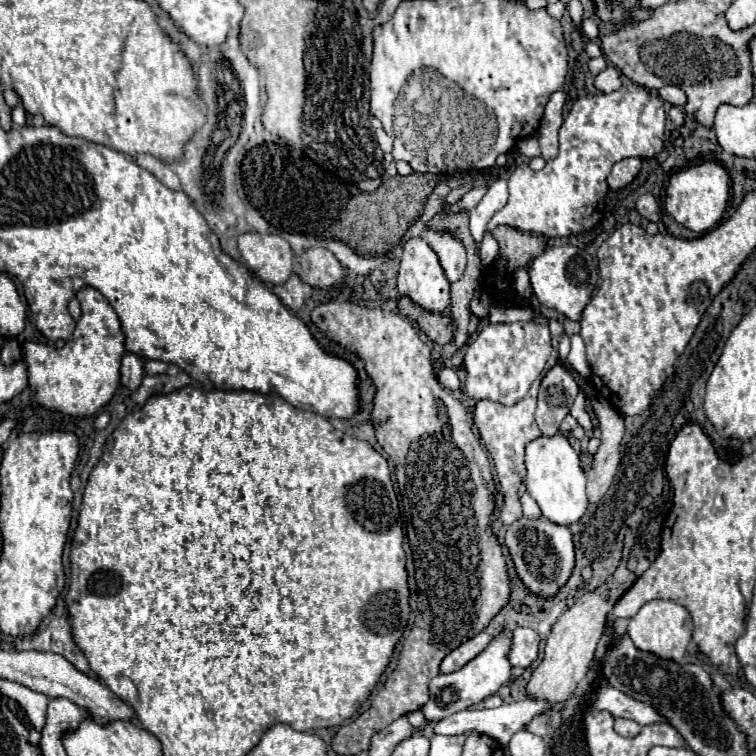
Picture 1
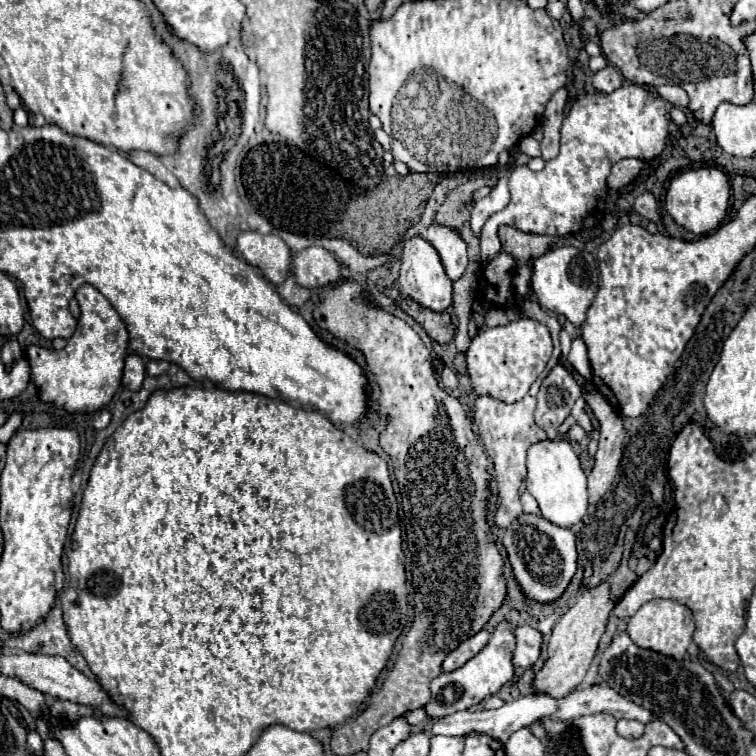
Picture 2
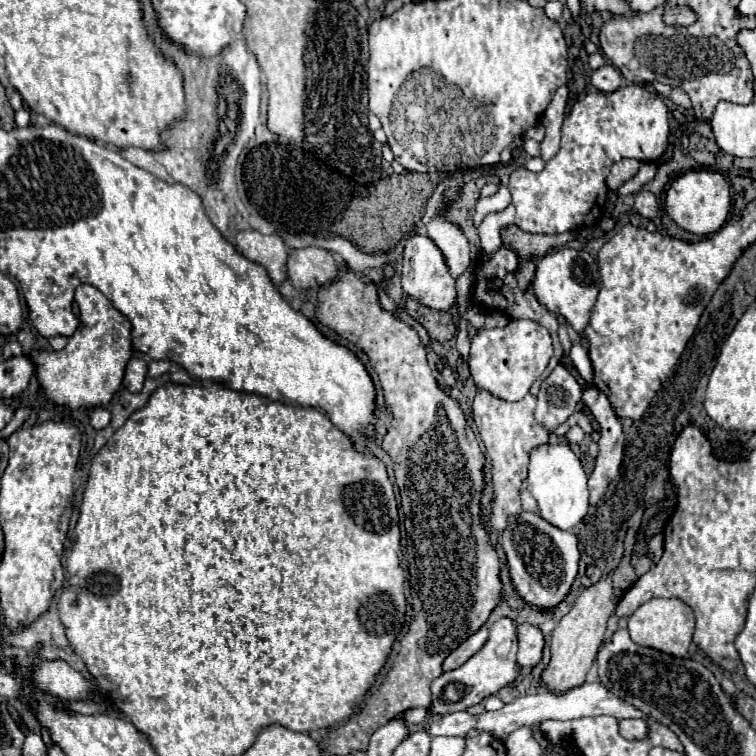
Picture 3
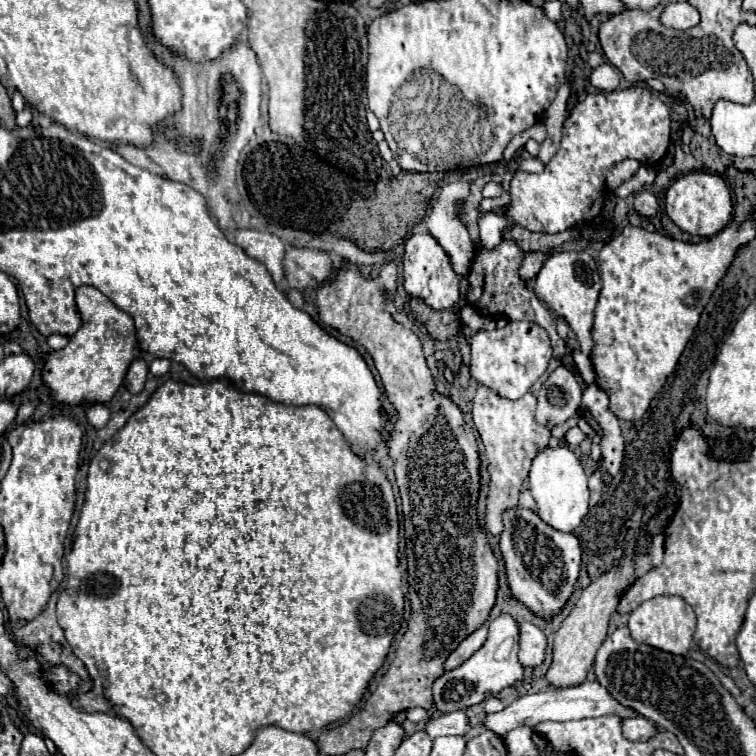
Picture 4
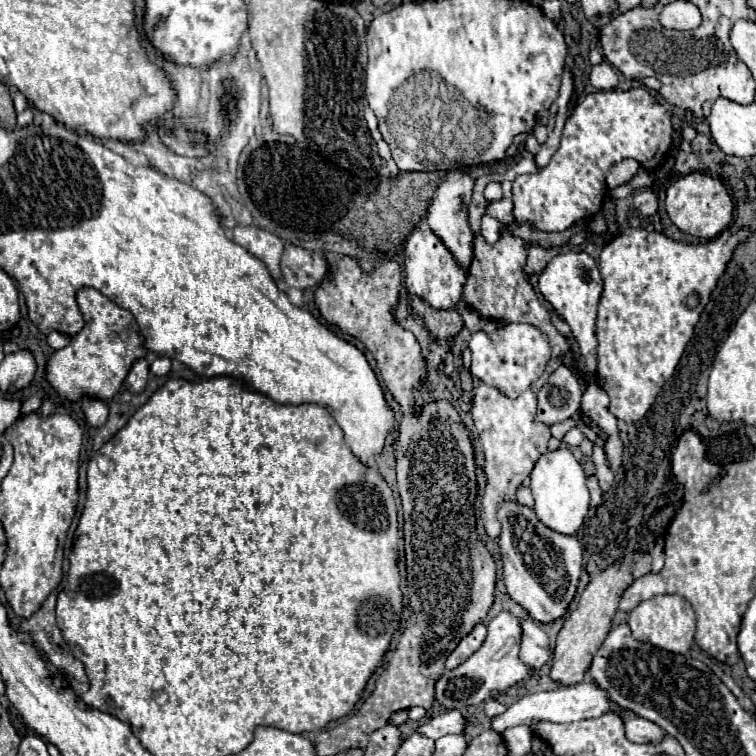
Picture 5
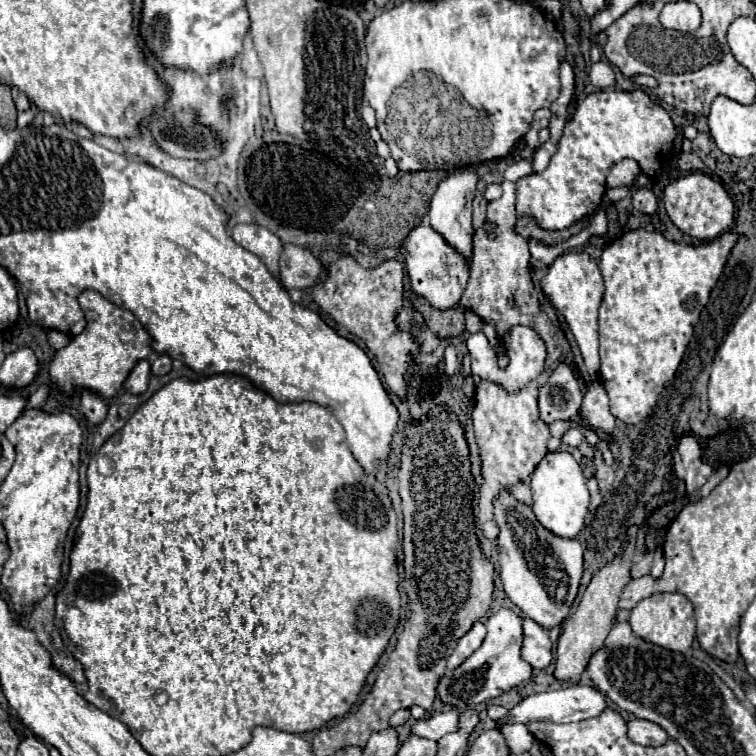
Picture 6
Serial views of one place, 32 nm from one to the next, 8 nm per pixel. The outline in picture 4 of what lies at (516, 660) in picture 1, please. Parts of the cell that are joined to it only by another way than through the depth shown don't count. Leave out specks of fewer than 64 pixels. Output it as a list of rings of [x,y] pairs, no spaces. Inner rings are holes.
[[[524,622],[520,624],[520,664],[526,668],[536,668],[544,662],[546,658],[546,636],[544,632],[534,626],[532,622]]]

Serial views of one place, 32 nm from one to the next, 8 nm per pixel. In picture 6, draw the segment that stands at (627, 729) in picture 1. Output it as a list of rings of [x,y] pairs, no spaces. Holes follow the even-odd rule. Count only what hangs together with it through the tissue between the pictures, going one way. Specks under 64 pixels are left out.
[[[634,718],[632,722],[628,720],[628,736],[630,736],[630,740],[634,740],[636,744],[642,744],[642,746],[660,746],[670,740],[670,736],[664,732],[664,728],[660,728],[654,722],[640,720],[640,718]]]

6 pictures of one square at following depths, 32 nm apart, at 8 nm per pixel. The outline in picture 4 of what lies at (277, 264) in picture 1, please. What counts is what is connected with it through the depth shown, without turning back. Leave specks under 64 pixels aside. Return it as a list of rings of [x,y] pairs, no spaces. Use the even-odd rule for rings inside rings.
[[[238,228],[234,232],[234,240],[244,252],[258,262],[262,262],[268,272],[272,274],[272,280],[280,284],[284,280],[282,272],[282,258],[284,258],[284,242],[270,232],[260,232],[256,228]]]

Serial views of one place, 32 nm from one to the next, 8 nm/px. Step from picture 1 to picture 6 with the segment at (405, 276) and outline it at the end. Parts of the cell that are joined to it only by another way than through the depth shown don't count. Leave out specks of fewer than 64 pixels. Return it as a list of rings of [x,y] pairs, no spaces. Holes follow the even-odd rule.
[[[418,224],[406,238],[406,270],[410,276],[410,286],[418,296],[424,296],[434,308],[448,310],[460,302],[460,296],[468,284],[472,260],[464,260],[456,248],[452,248],[440,232],[430,224]]]

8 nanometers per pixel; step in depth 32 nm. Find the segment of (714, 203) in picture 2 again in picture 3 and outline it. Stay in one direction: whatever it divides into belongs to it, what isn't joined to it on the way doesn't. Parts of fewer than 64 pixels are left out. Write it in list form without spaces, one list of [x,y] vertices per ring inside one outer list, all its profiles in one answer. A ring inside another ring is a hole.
[[[690,170],[684,172],[678,178],[673,179],[666,192],[666,212],[668,216],[686,232],[692,232],[696,236],[710,236],[718,232],[728,216],[730,216],[730,186],[726,178],[718,172],[710,170]]]

